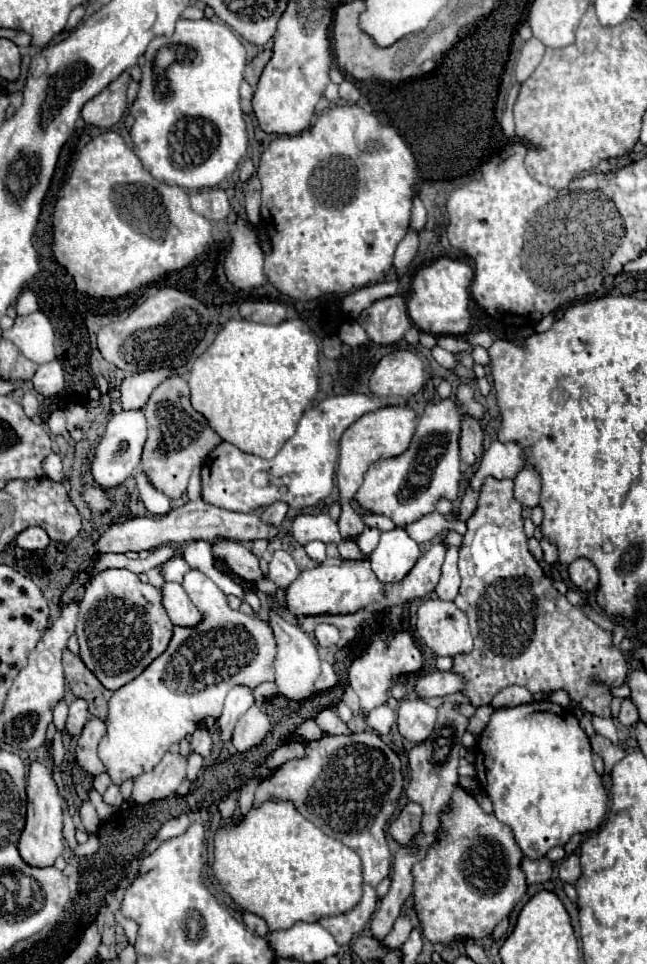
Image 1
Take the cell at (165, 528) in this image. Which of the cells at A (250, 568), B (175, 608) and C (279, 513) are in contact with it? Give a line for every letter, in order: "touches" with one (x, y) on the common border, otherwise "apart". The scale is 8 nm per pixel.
A: touches (231, 538)
B: apart
C: touches (267, 522)

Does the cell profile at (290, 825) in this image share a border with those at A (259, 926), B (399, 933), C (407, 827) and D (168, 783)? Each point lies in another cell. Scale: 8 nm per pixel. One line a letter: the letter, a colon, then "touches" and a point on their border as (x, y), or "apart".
A: touches (258, 916)
B: apart
C: apart
D: apart

